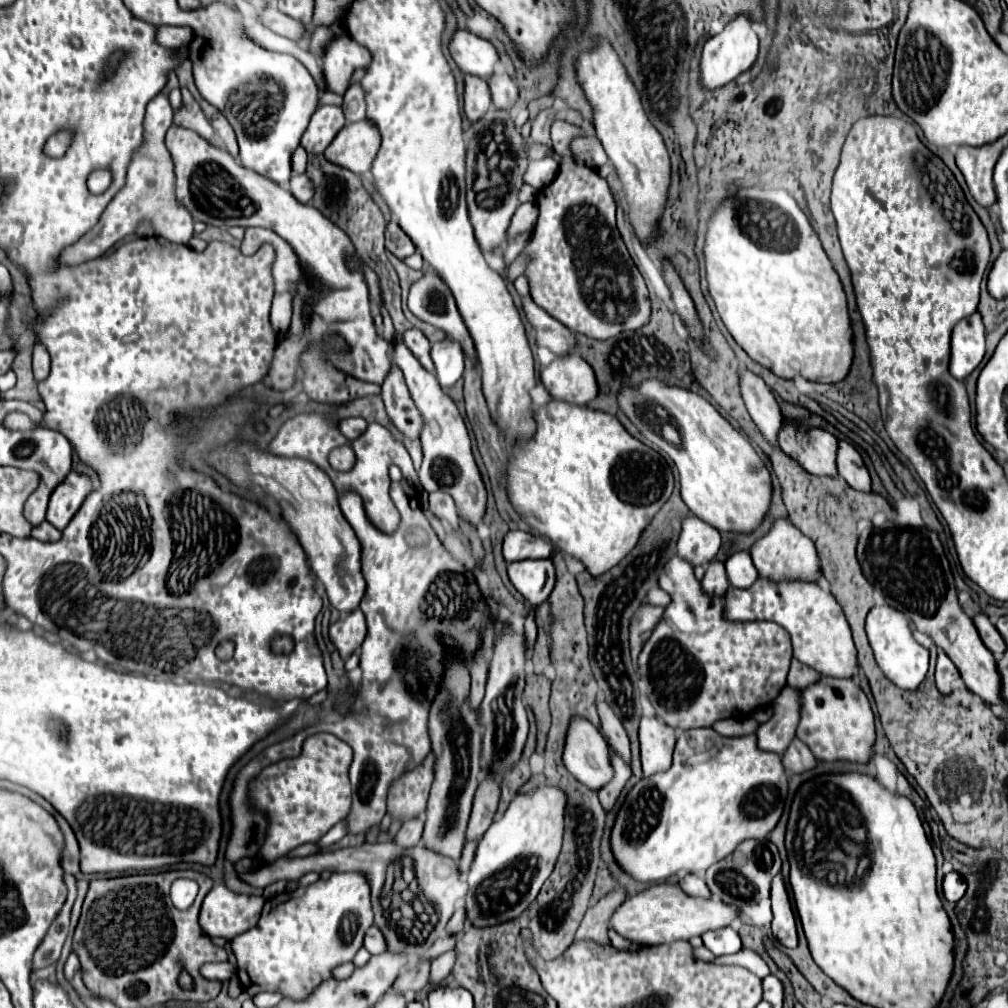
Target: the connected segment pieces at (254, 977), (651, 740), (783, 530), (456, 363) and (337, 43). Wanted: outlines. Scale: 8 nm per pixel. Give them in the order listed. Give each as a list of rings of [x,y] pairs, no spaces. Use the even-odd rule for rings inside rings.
[[[332,873],[328,881],[316,881],[308,887],[298,887],[294,893],[280,893],[278,897],[266,899],[258,925],[232,939],[232,951],[238,959],[238,977],[244,991],[250,997],[260,991],[272,991],[280,993],[284,999],[308,999],[322,981],[332,979],[336,967],[354,959],[370,925],[370,887],[360,873]]]
[[[642,717],[638,737],[644,777],[670,769],[672,751],[676,743],[674,729],[656,717]]]
[[[776,517],[772,521],[772,527],[768,529],[768,533],[752,545],[750,555],[752,555],[754,567],[762,577],[770,577],[776,581],[778,579],[818,579],[820,563],[816,557],[814,543],[806,535],[802,535],[802,531],[798,531],[786,517]]]
[[[440,341],[432,345],[432,361],[436,365],[436,377],[440,385],[452,387],[464,373],[464,353],[456,341]]]
[[[332,37],[318,61],[326,89],[344,95],[352,73],[370,65],[370,53],[350,37]]]

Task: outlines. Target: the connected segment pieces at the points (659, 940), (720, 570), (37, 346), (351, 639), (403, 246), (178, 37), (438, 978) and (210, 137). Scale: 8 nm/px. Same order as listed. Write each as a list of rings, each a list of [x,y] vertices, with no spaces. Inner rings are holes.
[[[652,885],[646,891],[626,899],[614,915],[608,919],[608,929],[614,929],[618,935],[622,935],[628,941],[640,943],[640,945],[662,945],[672,941],[688,941],[690,937],[702,935],[710,929],[720,929],[738,917],[738,909],[722,903],[718,897],[712,899],[700,899],[686,895],[678,885]]]
[[[720,561],[710,563],[706,567],[706,573],[704,573],[700,585],[702,585],[702,591],[706,595],[710,595],[710,597],[722,595],[728,589],[728,585],[730,585],[728,577],[726,577],[726,571],[724,571],[724,563],[720,563]]]
[[[40,339],[34,341],[34,359],[32,359],[32,369],[34,369],[34,377],[36,381],[44,381],[50,373],[50,355],[44,349],[44,345],[40,343]]]
[[[360,609],[342,615],[330,625],[330,639],[344,657],[344,649],[358,649],[366,637],[366,621]]]
[[[390,221],[390,225],[386,227],[386,249],[398,259],[406,259],[416,251],[410,237],[394,221]]]
[[[160,27],[156,39],[164,47],[182,47],[192,41],[192,29],[190,27]]]
[[[448,951],[448,953],[440,955],[438,959],[434,959],[432,965],[430,965],[430,979],[428,979],[428,983],[430,985],[440,985],[450,975],[454,959],[456,959],[454,951]]]
[[[182,89],[182,99],[184,99],[184,105],[182,109],[174,115],[174,123],[178,127],[186,127],[186,129],[192,129],[196,131],[198,135],[202,135],[208,143],[216,143],[216,147],[222,147],[222,143],[218,141],[216,137],[216,131],[210,127],[210,121],[206,119],[206,115],[202,113],[200,105],[196,103],[196,99],[192,97],[192,93],[188,89]]]

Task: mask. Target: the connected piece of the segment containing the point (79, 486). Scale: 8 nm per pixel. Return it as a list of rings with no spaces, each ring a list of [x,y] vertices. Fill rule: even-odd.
[[[70,471],[50,497],[46,521],[50,521],[56,529],[62,531],[70,523],[70,519],[76,515],[76,511],[80,509],[84,499],[90,495],[90,491],[92,491],[92,479],[84,473]]]

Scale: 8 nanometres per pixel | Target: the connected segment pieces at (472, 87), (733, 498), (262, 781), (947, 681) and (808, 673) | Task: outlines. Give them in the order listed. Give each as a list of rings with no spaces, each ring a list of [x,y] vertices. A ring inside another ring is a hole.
[[[466,75],[466,89],[464,89],[464,113],[470,123],[476,123],[486,115],[490,109],[490,87],[484,79],[478,79],[474,75]]]
[[[642,379],[636,385],[624,385],[618,391],[618,407],[620,411],[634,423],[634,427],[660,451],[664,451],[676,465],[680,475],[680,495],[688,509],[700,517],[702,521],[714,525],[718,531],[738,531],[750,533],[760,523],[762,515],[766,513],[772,497],[772,481],[770,471],[760,461],[752,445],[742,437],[718,411],[698,393],[684,389],[680,385],[670,385],[662,379]],[[666,423],[672,423],[680,433],[680,445],[672,445],[662,437],[662,429]]]
[[[312,735],[302,753],[266,767],[252,785],[254,805],[268,813],[268,837],[260,853],[288,853],[302,843],[316,843],[328,829],[342,821],[352,803],[348,769],[352,749],[334,735]]]
[[[938,649],[938,663],[936,663],[936,685],[938,685],[938,689],[944,695],[948,695],[952,689],[952,683],[958,677],[960,677],[960,673],[954,667],[954,663],[948,659],[948,655],[942,649]]]
[[[792,661],[790,673],[788,673],[788,685],[790,687],[796,687],[796,689],[802,689],[808,683],[814,683],[818,677],[820,677],[818,671],[814,671],[814,669],[798,663],[798,661]]]

